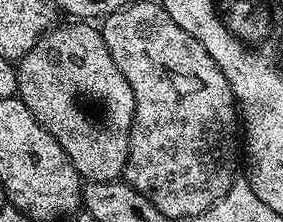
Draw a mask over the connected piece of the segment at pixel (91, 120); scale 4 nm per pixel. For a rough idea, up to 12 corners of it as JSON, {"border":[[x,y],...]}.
{"border":[[52,26],[18,98],[80,179],[127,168],[133,89],[102,30]]}

